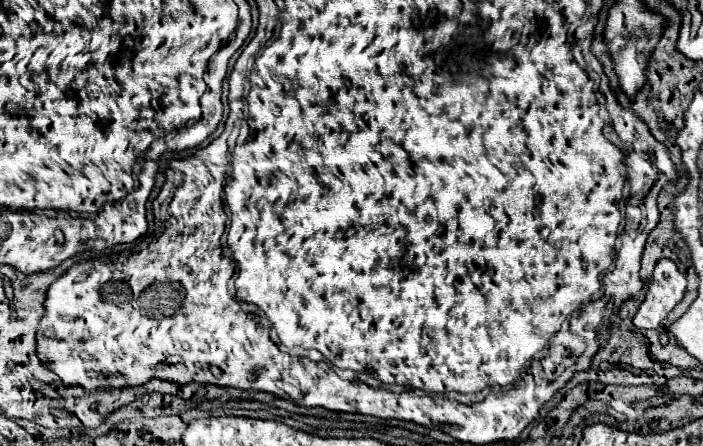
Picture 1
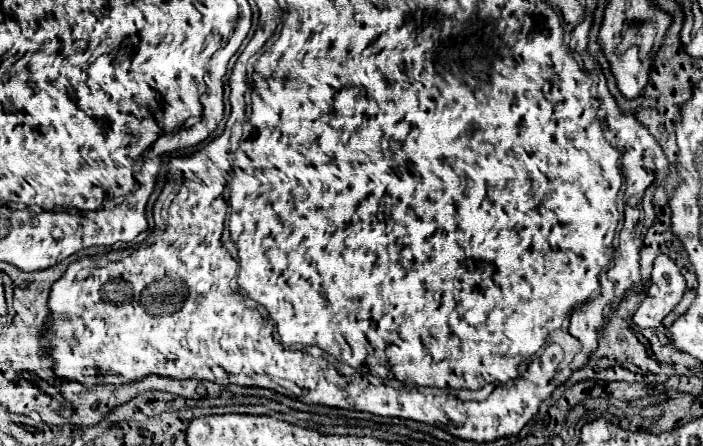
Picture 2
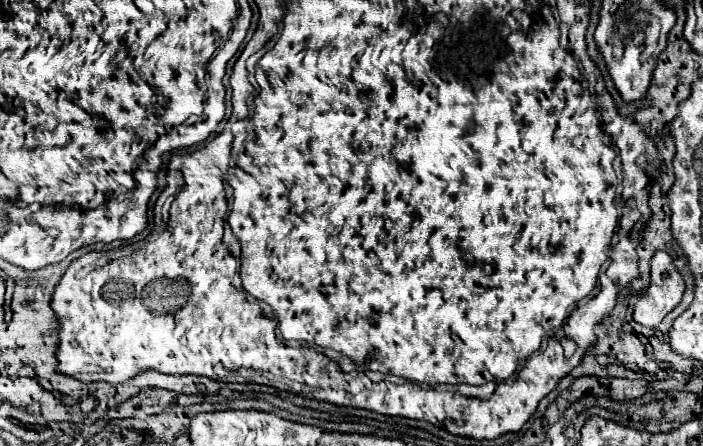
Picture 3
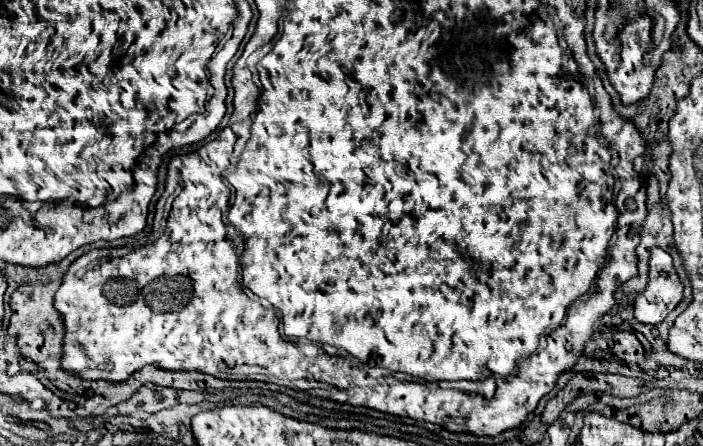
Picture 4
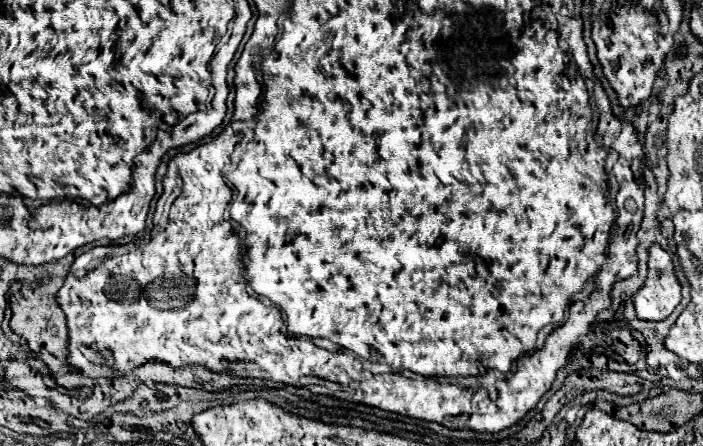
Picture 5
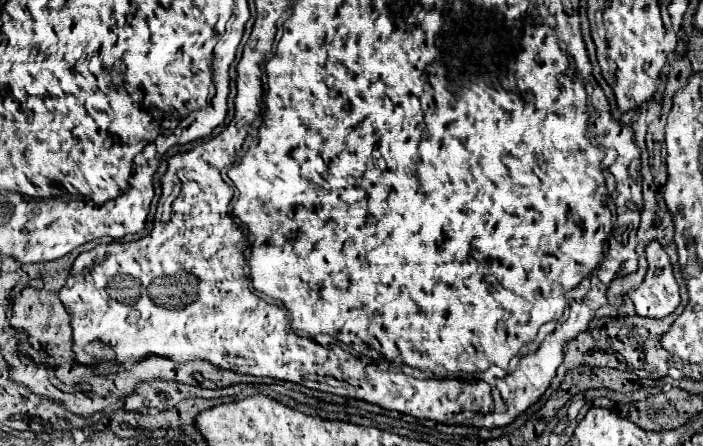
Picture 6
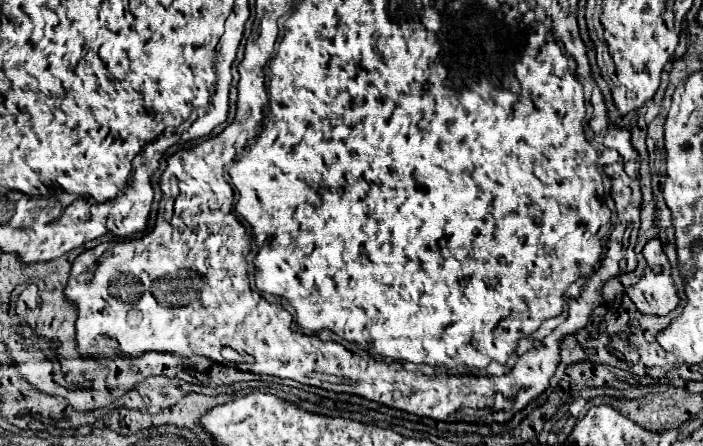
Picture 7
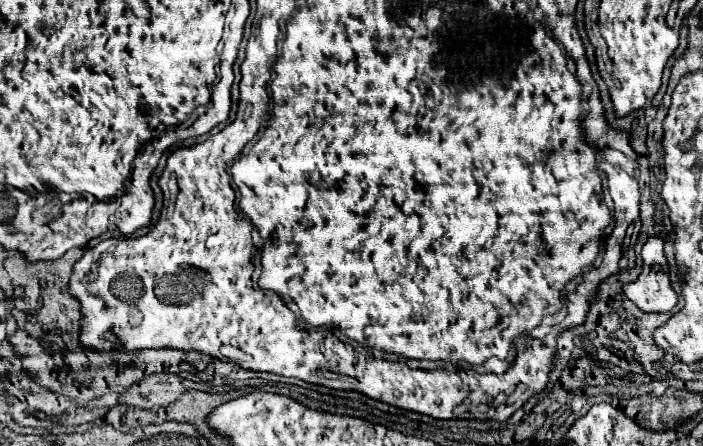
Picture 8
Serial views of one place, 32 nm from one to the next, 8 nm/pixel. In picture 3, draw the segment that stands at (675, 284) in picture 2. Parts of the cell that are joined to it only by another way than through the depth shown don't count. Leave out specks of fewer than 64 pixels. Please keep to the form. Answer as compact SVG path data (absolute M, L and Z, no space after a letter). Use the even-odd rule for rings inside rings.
M656 252L652 258L652 276L648 290L638 298L634 320L640 326L656 328L672 312L684 294L684 278L676 270L670 254Z

